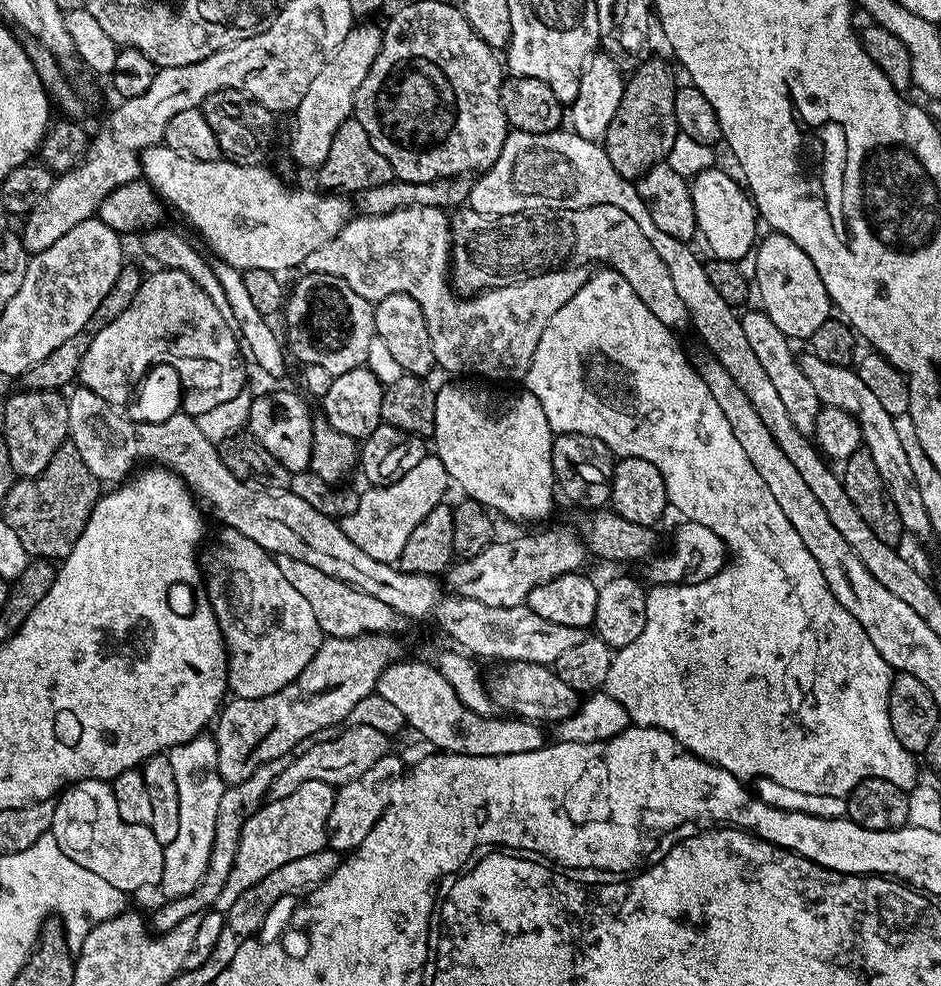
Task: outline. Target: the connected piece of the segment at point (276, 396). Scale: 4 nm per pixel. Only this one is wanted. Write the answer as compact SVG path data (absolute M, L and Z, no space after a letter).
M268 392L265 396L256 396L250 406L247 431L257 444L261 444L289 474L303 473L311 462L313 413L308 413L308 404L296 392Z

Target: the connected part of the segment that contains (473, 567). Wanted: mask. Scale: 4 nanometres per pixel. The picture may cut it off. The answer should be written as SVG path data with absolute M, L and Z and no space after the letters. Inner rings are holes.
M548 528L545 532L532 532L529 536L516 536L513 540L497 539L486 550L482 550L482 554L474 554L468 560L460 560L447 573L446 579L452 583L451 591L457 596L486 602L486 606L523 604L527 601L530 590L534 590L534 586L542 586L542 582L550 582L562 574L578 572L585 567L584 559L589 559L590 553L584 547L583 539L573 529L572 532L568 528Z

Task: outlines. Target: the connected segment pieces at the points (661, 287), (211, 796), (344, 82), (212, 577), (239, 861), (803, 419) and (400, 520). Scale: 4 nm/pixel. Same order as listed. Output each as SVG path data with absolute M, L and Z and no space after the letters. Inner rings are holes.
M603 204L602 206L586 206L582 210L551 210L539 214L521 214L508 218L493 218L490 214L478 214L474 209L465 207L451 213L452 226L452 258L450 261L450 284L460 292L476 292L483 294L493 288L501 288L507 284L516 284L527 276L537 276L540 272L555 272L565 266L584 266L587 260L613 260L614 271L622 274L630 286L634 286L634 294L646 302L646 310L658 318L666 327L679 329L680 323L689 319L686 306L682 306L682 298L674 290L674 281L670 279L670 270L666 270L666 262L658 258L658 250L650 246L650 238L642 234L642 226L626 214L626 210L618 210L618 206Z
M201 734L185 744L174 746L167 753L167 758L170 766L174 766L174 782L178 786L178 834L174 837L174 842L164 845L164 865L158 888L165 892L164 896L168 900L176 900L179 896L190 895L207 872L214 846L219 802L226 797L226 785L218 770L218 746L211 735Z
M364 22L361 26L354 26L346 34L346 38L338 46L338 50L326 62L326 66L322 66L322 70L318 70L314 82L310 82L310 90L306 90L306 94L302 98L302 102L294 110L296 116L296 125L292 128L292 148L296 151L296 160L304 168L319 169L322 162L326 162L326 154L330 154L330 142L334 142L334 134L338 130L338 126L342 126L342 122L346 122L353 115L356 106L356 91L358 86L362 86L362 78L366 78L366 74L370 74L370 66L374 66L374 58L378 58L378 50L382 46L382 38L384 37L383 27L378 23L368 24L372 22Z
M227 526L221 529L220 541L202 556L202 572L206 580L208 576L207 603L228 645L231 695L253 700L274 694L298 678L320 649L322 633L310 602L280 569L281 561L258 546L254 538ZM256 604L261 604L257 612Z
M317 780L296 784L293 789L281 800L269 799L242 826L229 879L219 893L219 899L225 905L233 904L251 884L266 878L266 874L274 874L274 870L286 866L292 859L304 858L311 852L322 851L326 846L330 836L328 819L336 801L337 789Z
M762 310L743 313L740 321L742 331L746 334L746 342L750 342L750 350L754 350L762 370L766 370L766 378L774 382L774 390L778 390L778 398L782 398L782 403L786 405L786 414L790 414L790 422L794 422L798 431L812 434L822 405L810 378L802 374L797 355L792 354L793 345L788 337L782 334L782 330L778 330L778 326L774 326L774 322L770 322L770 318Z
M425 454L422 462L414 466L404 476L385 483L380 488L372 488L360 496L356 509L342 520L342 527L350 542L358 546L358 550L366 550L370 558L378 562L396 564L402 554L402 546L406 546L406 538L414 534L414 526L418 526L445 499L450 477L446 466L435 454Z

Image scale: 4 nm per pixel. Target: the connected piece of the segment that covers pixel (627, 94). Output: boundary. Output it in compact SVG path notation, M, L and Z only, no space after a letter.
M660 60L642 65L633 76L625 79L622 102L618 102L618 110L602 141L610 162L614 162L622 178L636 182L655 164L667 161L678 134L674 114L677 87L678 81Z

